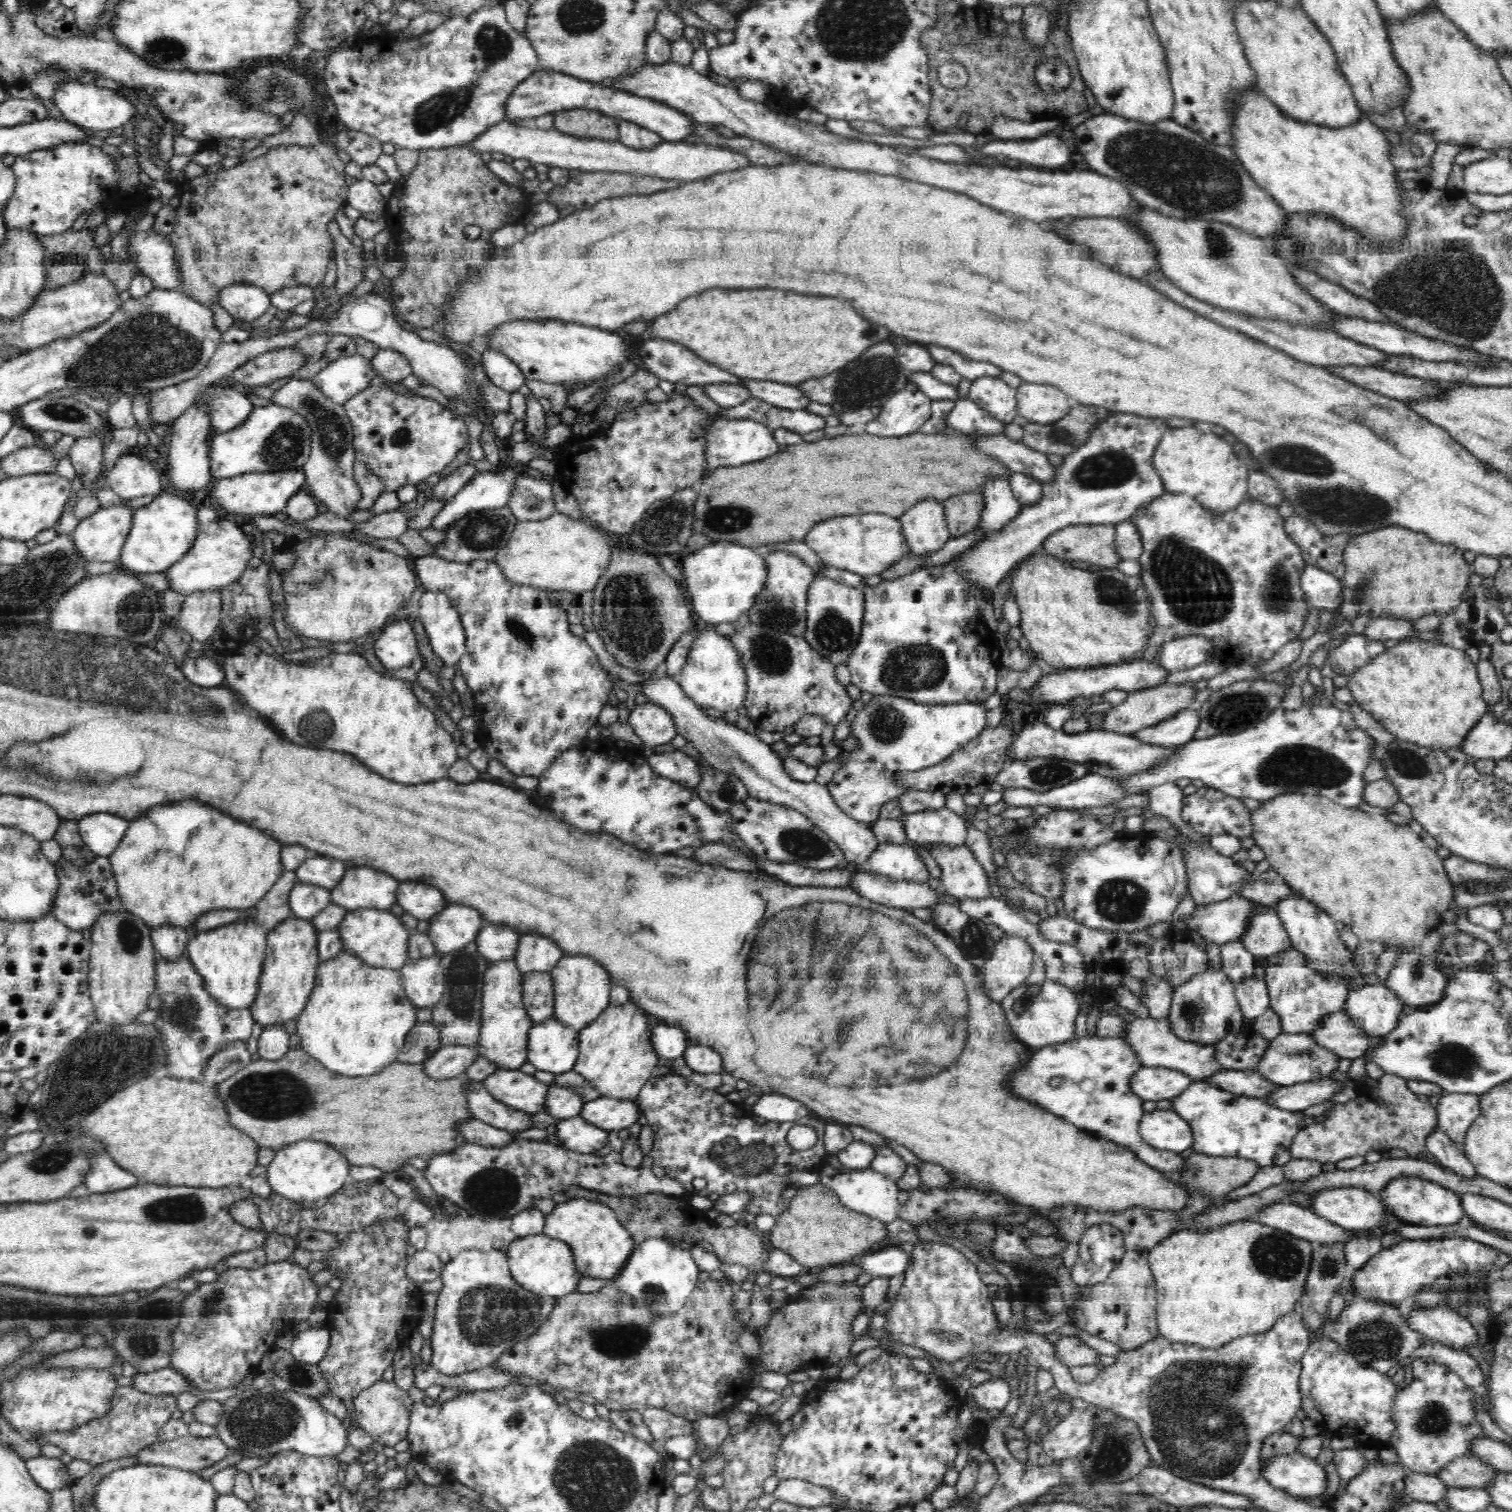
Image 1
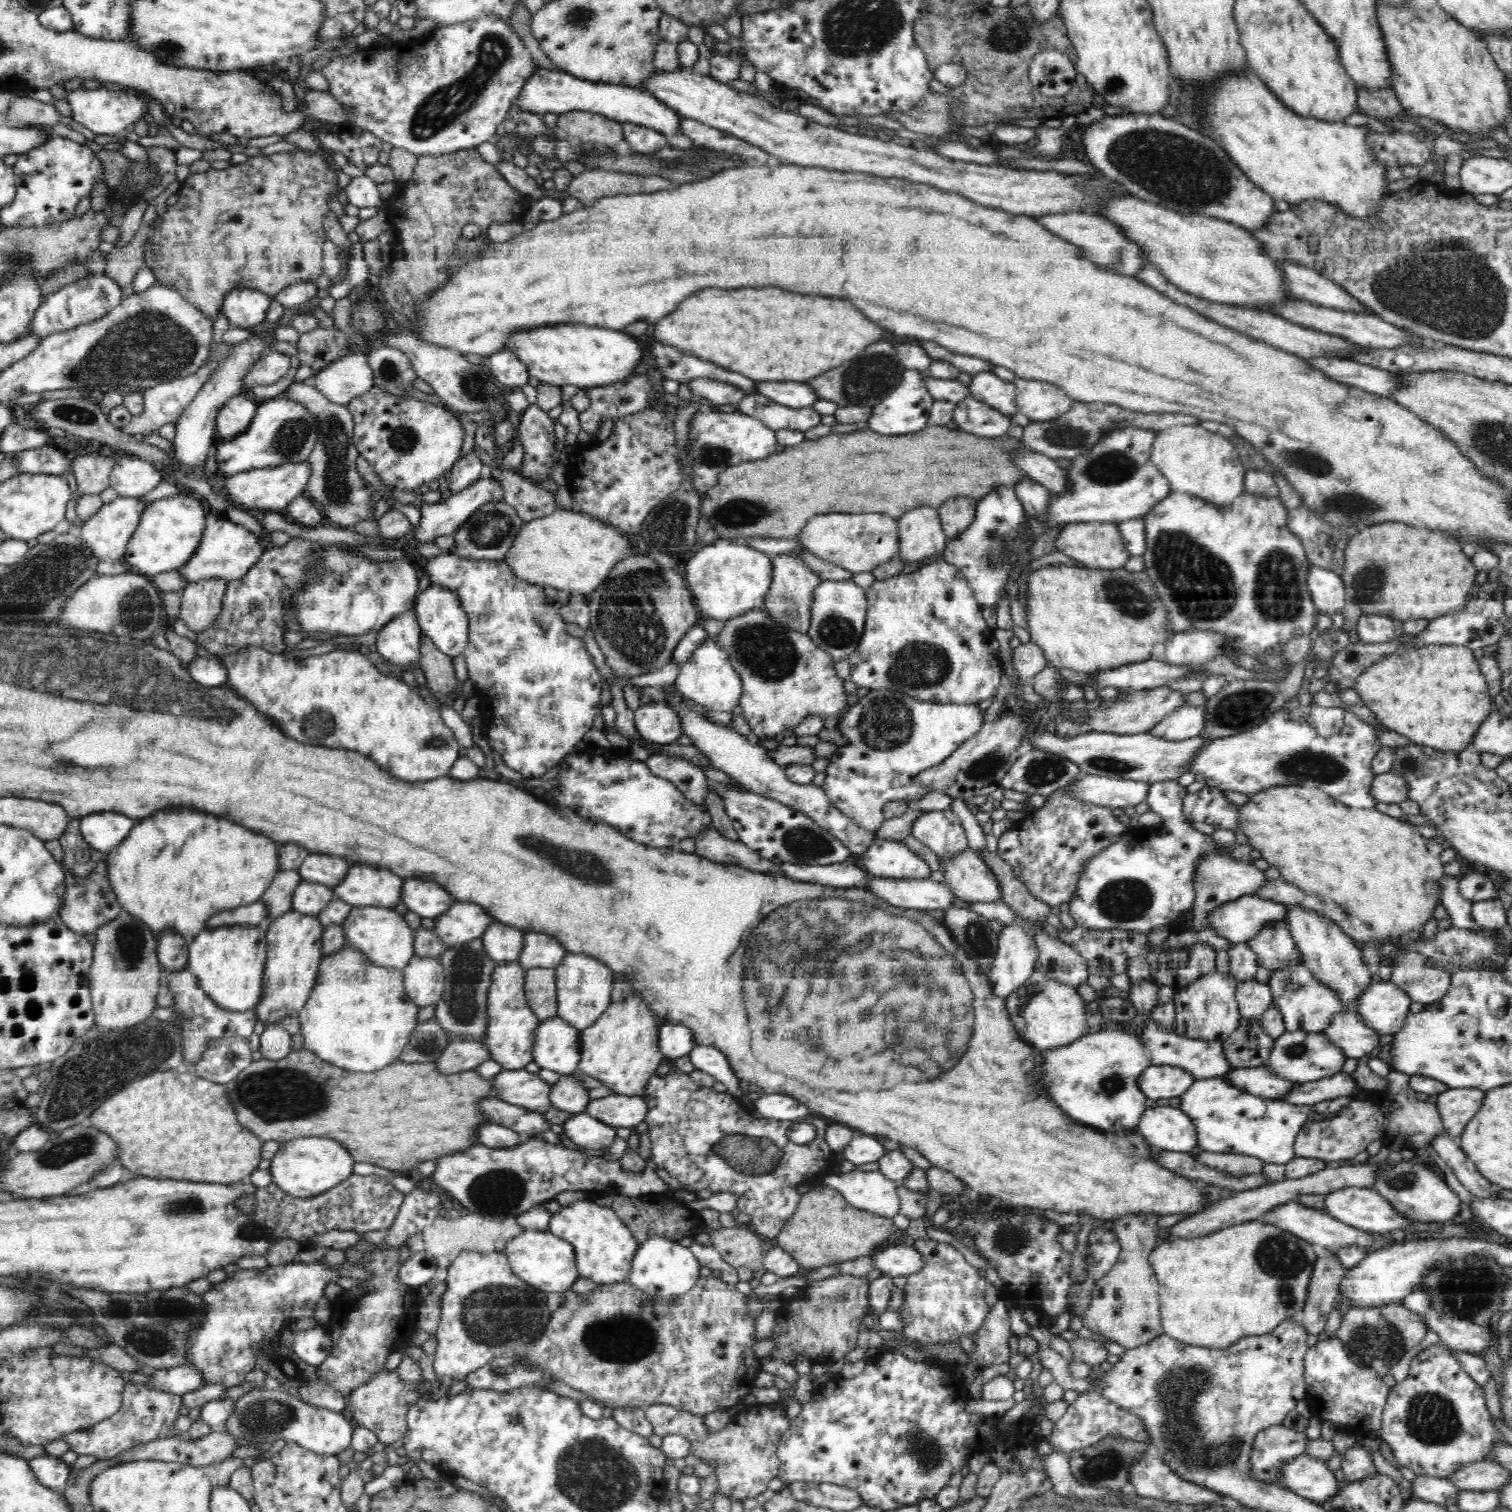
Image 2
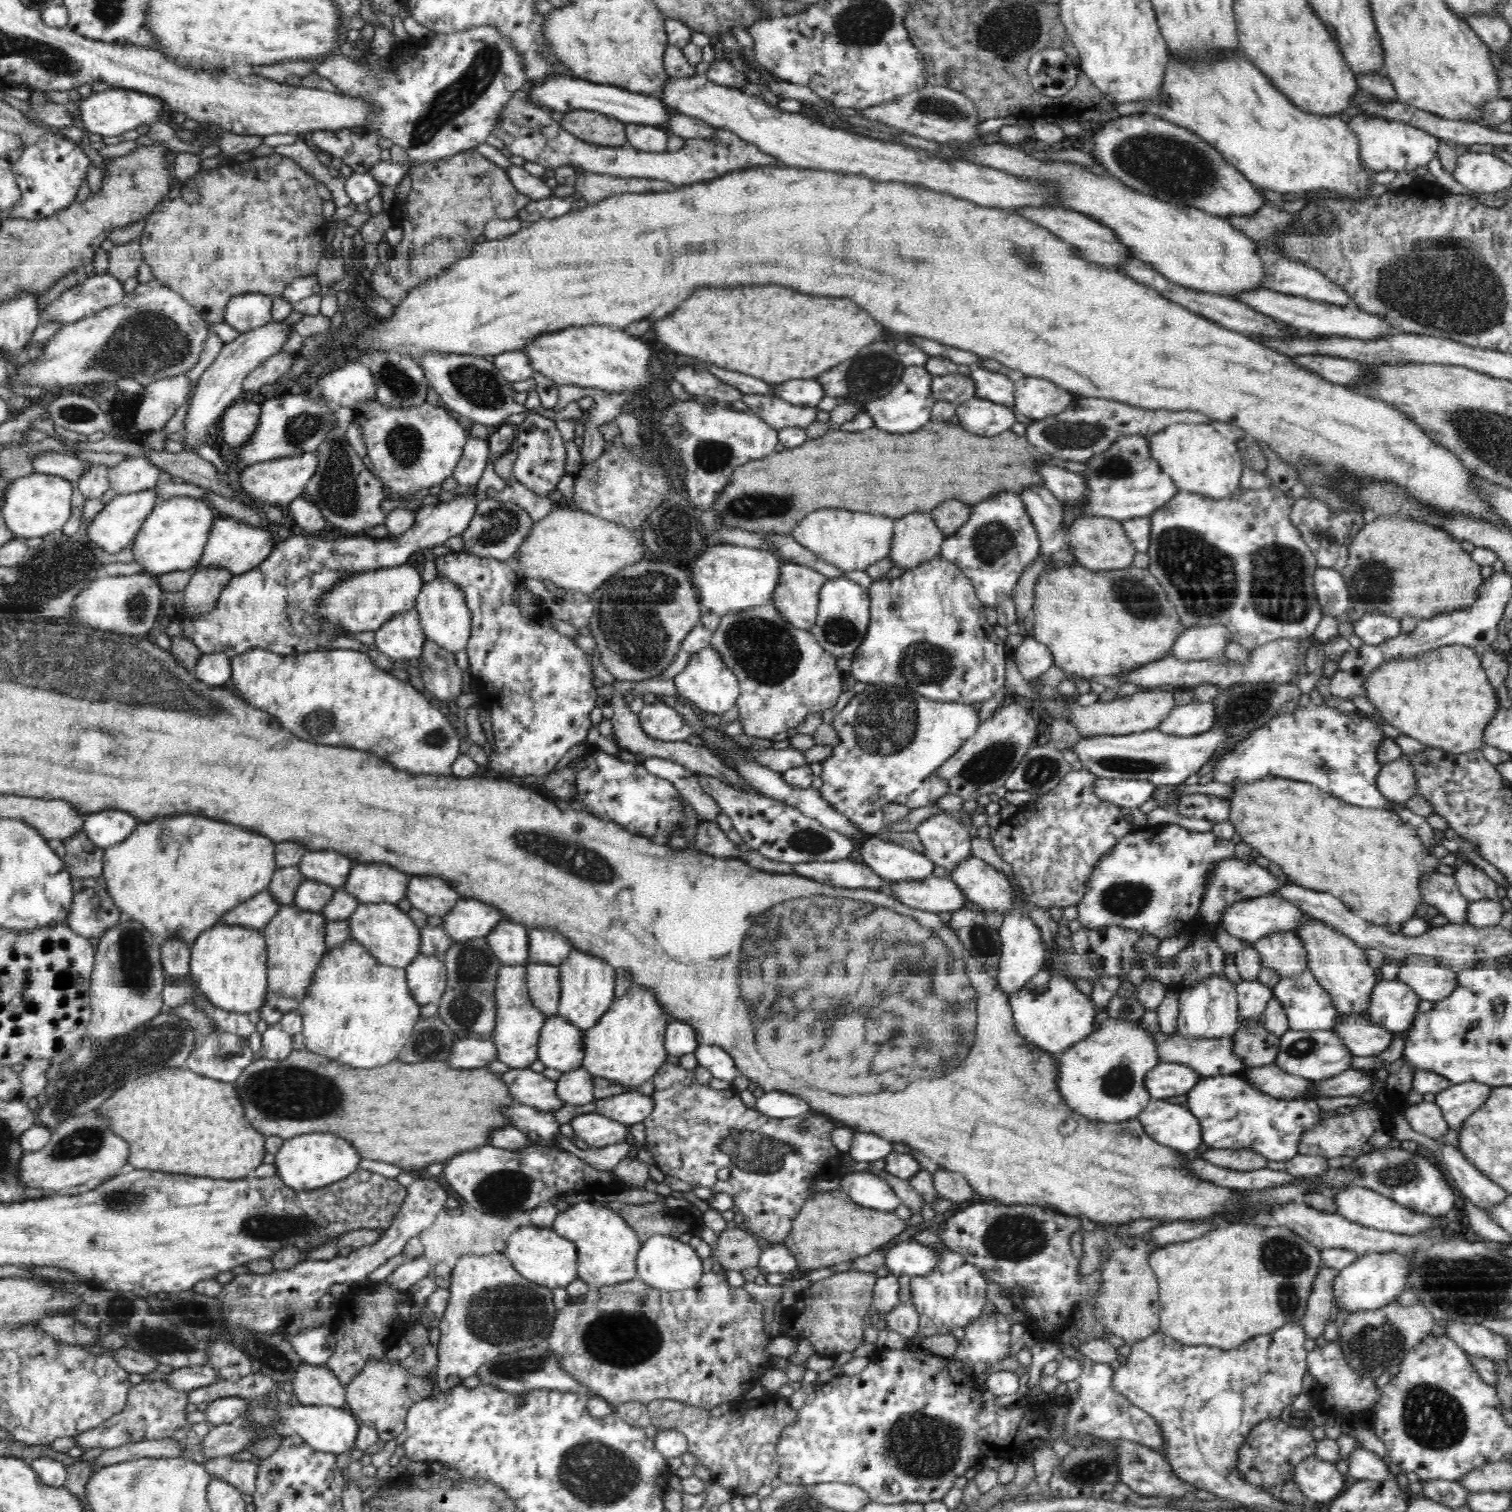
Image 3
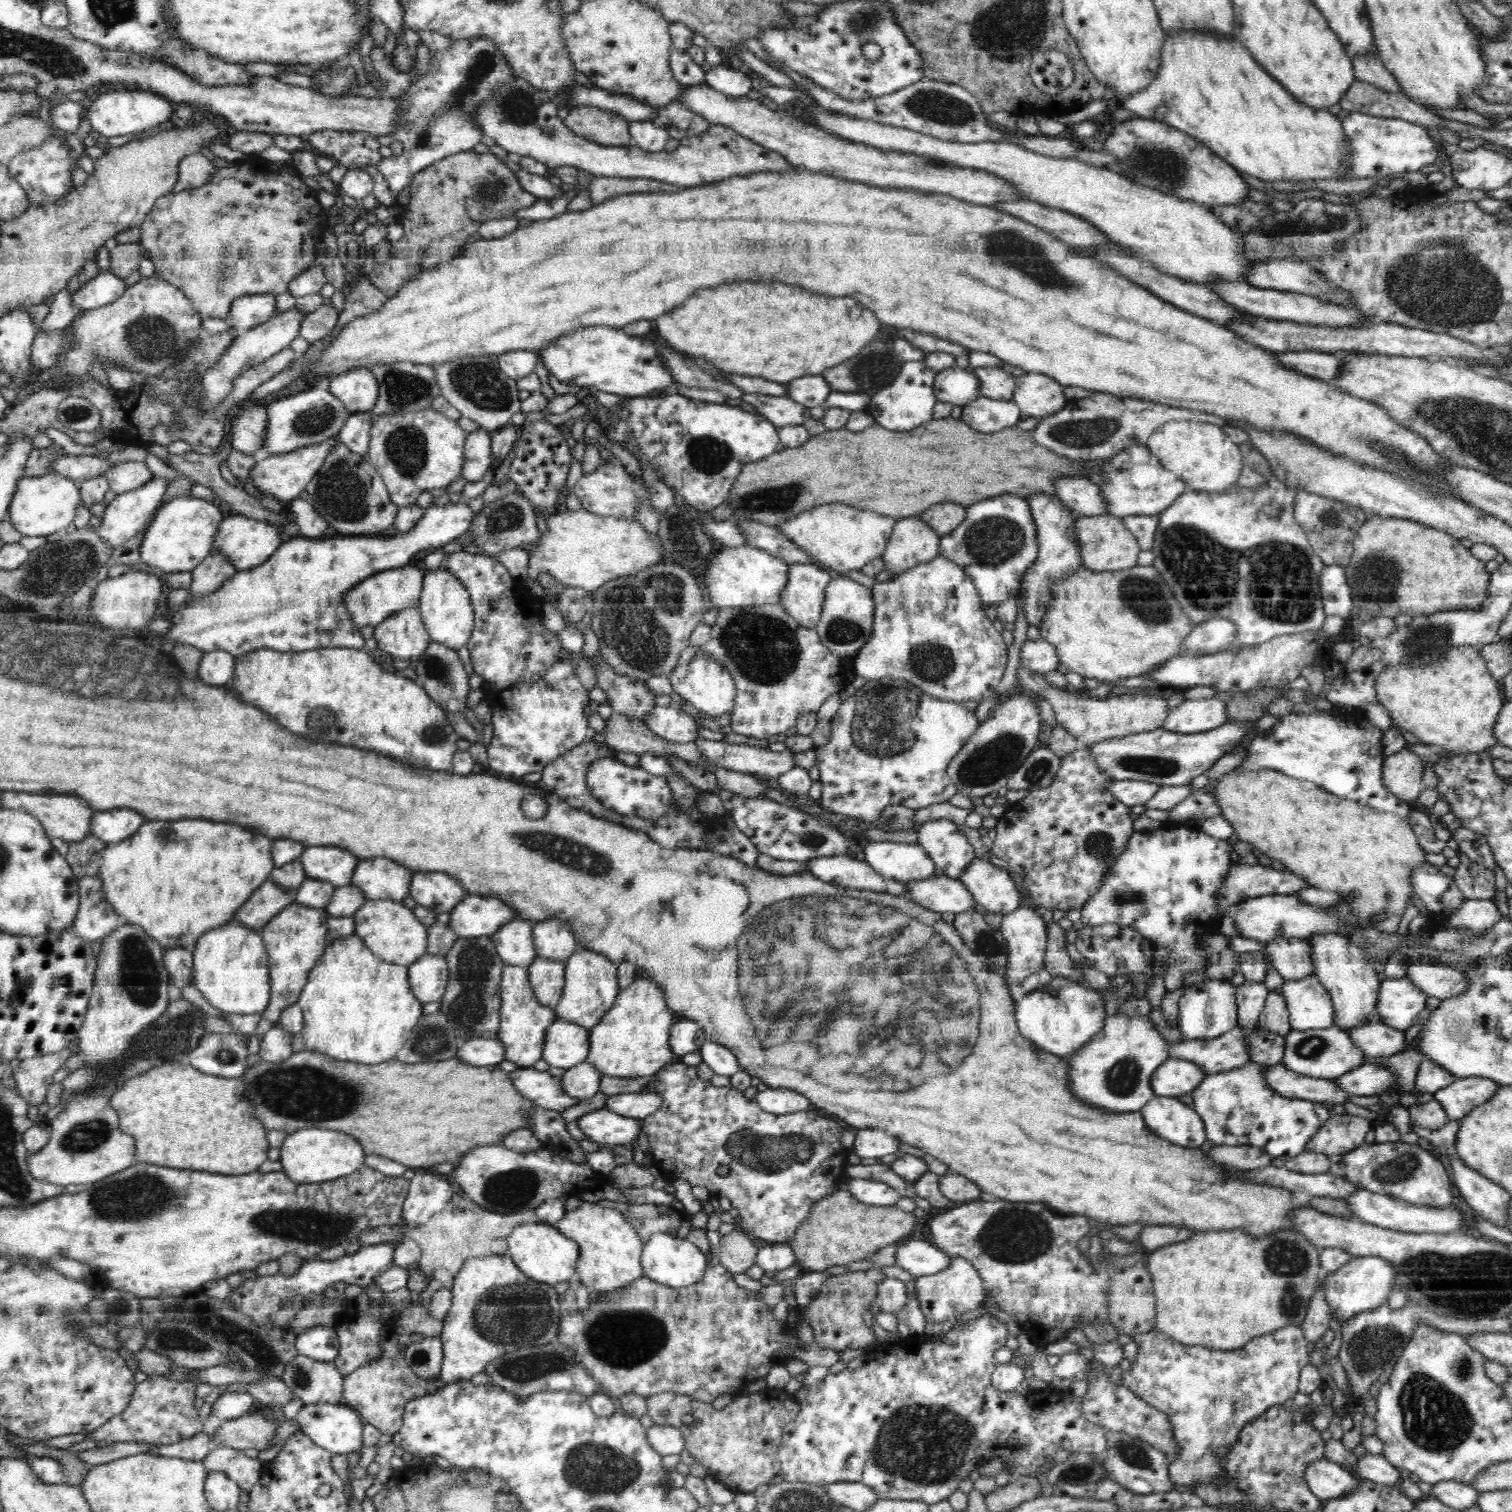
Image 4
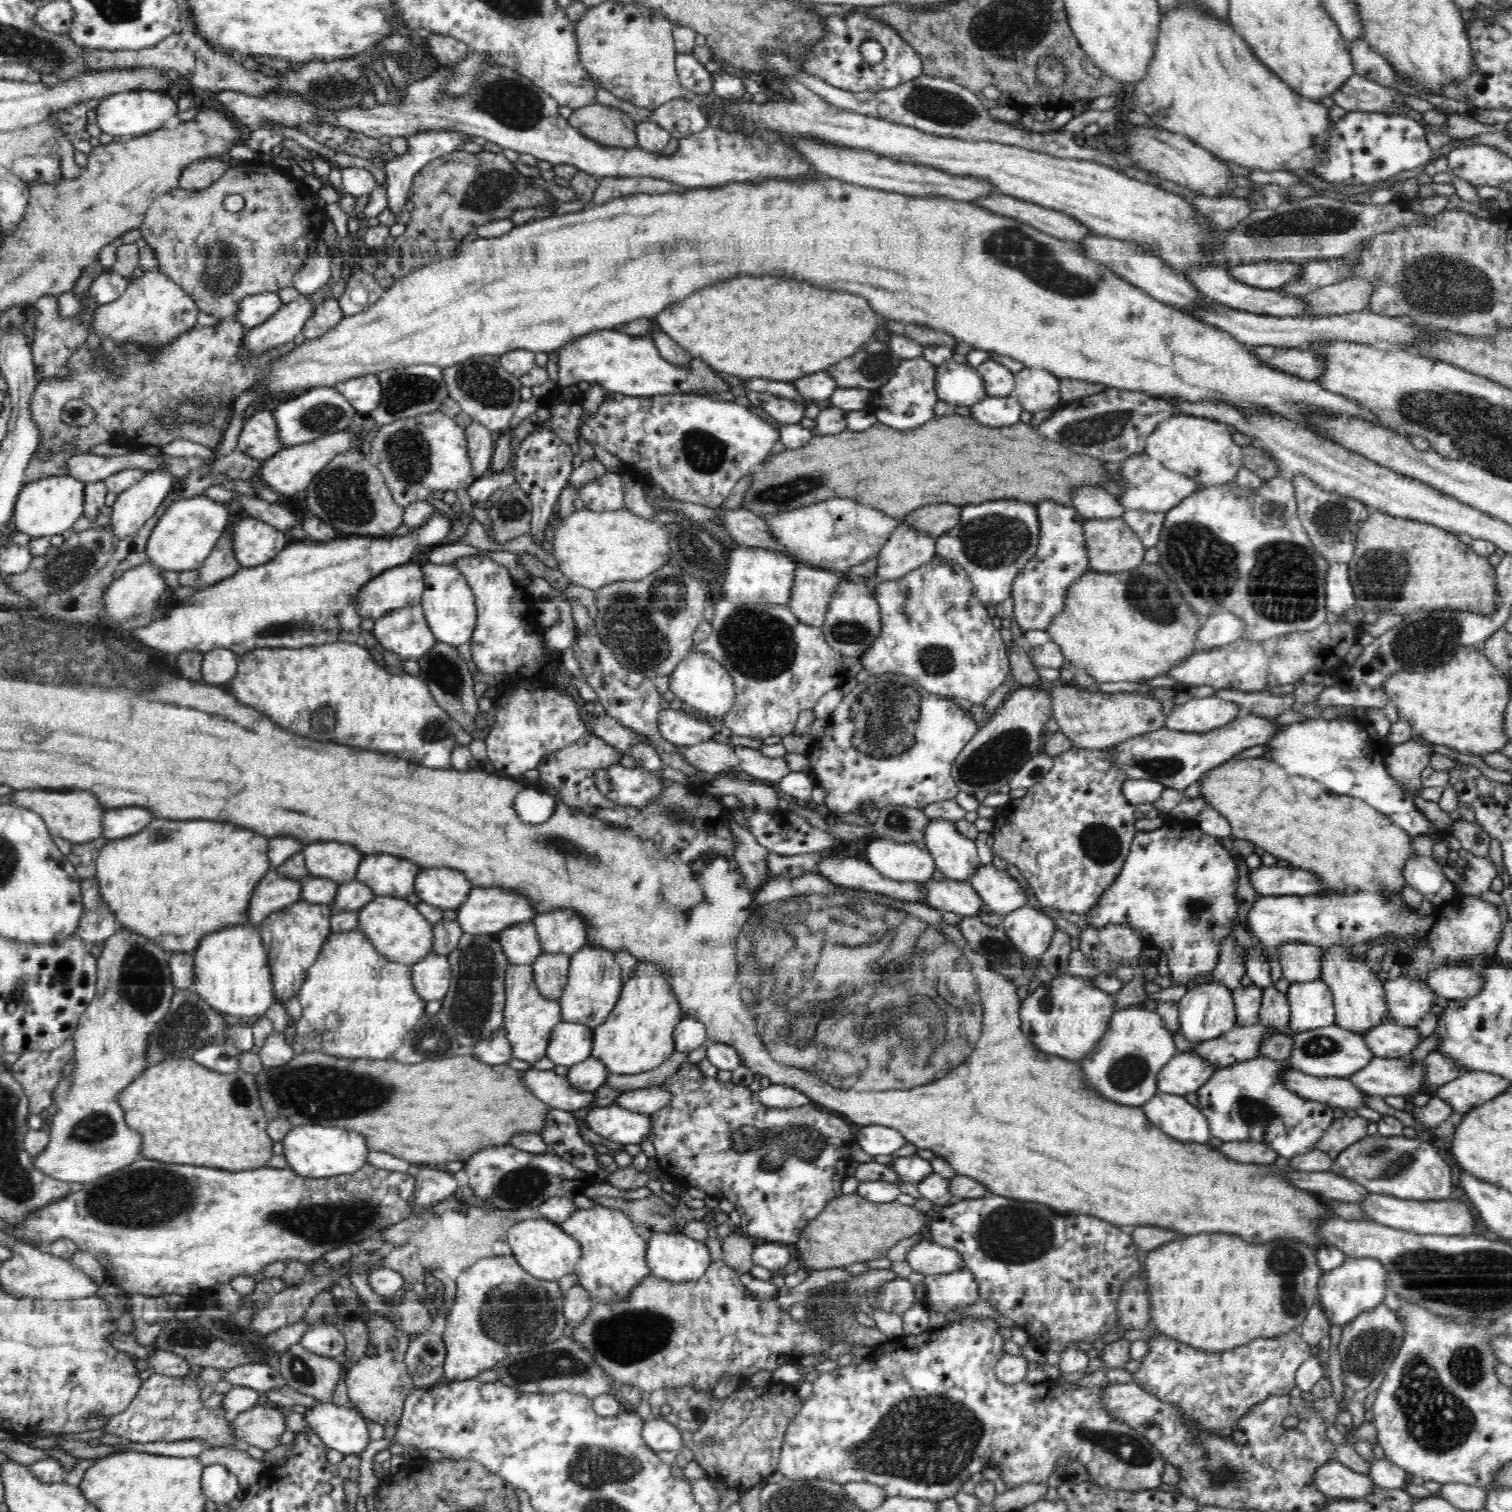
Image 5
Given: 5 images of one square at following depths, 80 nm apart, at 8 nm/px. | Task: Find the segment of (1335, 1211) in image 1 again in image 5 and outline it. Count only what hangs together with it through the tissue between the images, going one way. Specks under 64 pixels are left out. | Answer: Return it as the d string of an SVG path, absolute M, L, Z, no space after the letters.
M1370 1193L1363 1201L1359 1202L1359 1205L1369 1220L1413 1233L1456 1235L1472 1234L1472 1230L1474 1230L1474 1220L1472 1220L1470 1208L1458 1200L1406 1200L1390 1195Z

